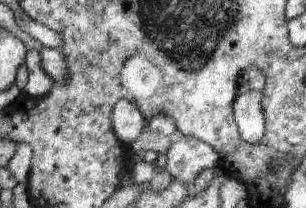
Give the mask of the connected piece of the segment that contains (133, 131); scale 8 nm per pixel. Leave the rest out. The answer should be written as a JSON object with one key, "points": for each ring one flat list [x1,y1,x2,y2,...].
{"points":[[119,99,112,111,112,128,121,145,133,143,146,124,140,108,128,99]]}

